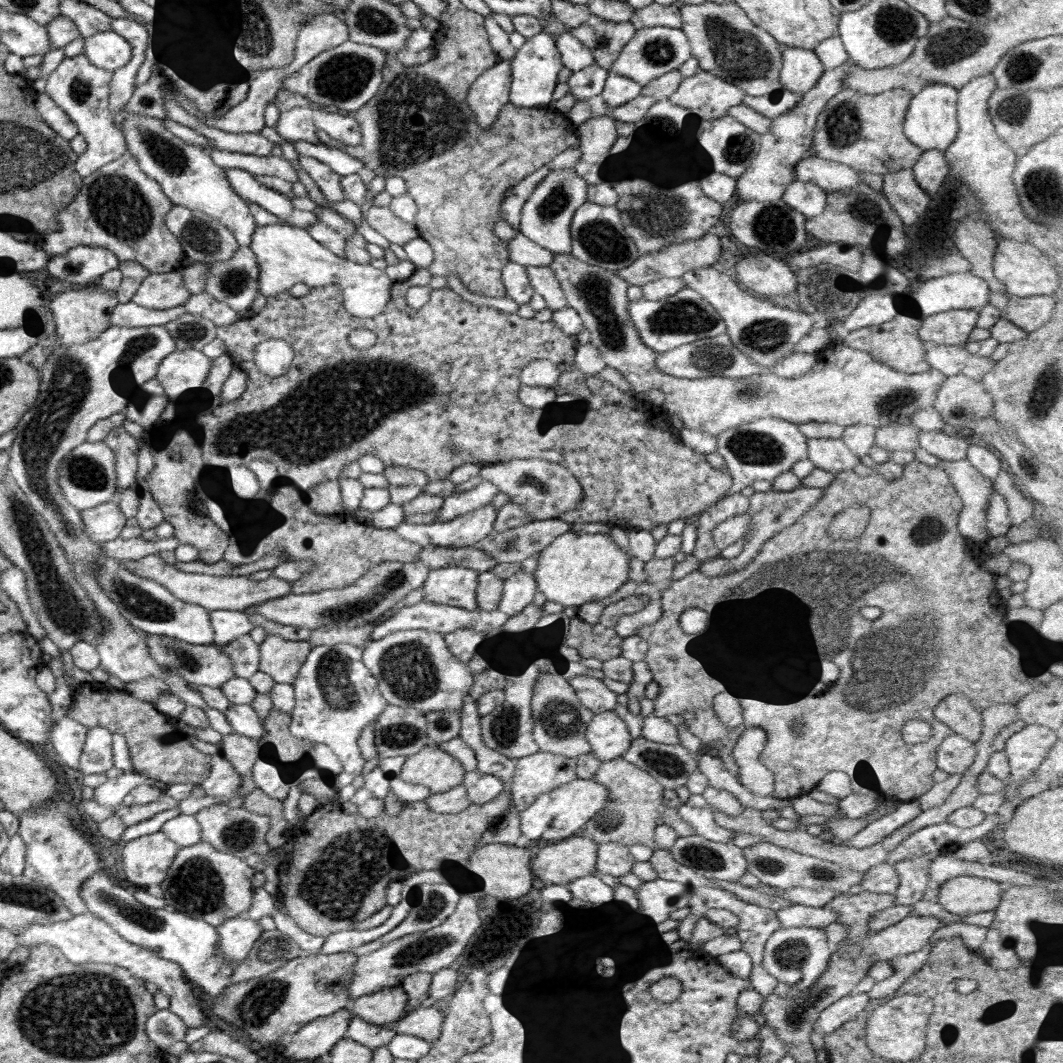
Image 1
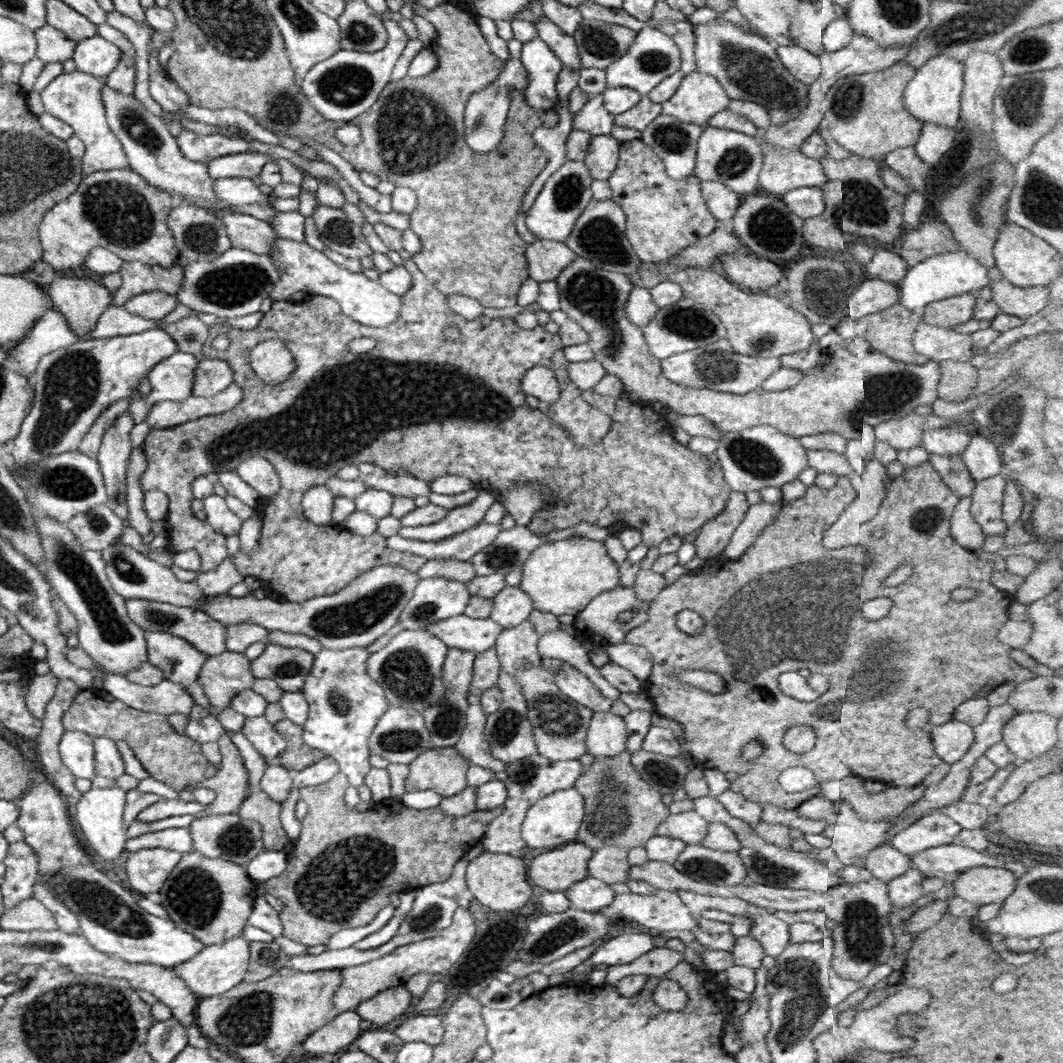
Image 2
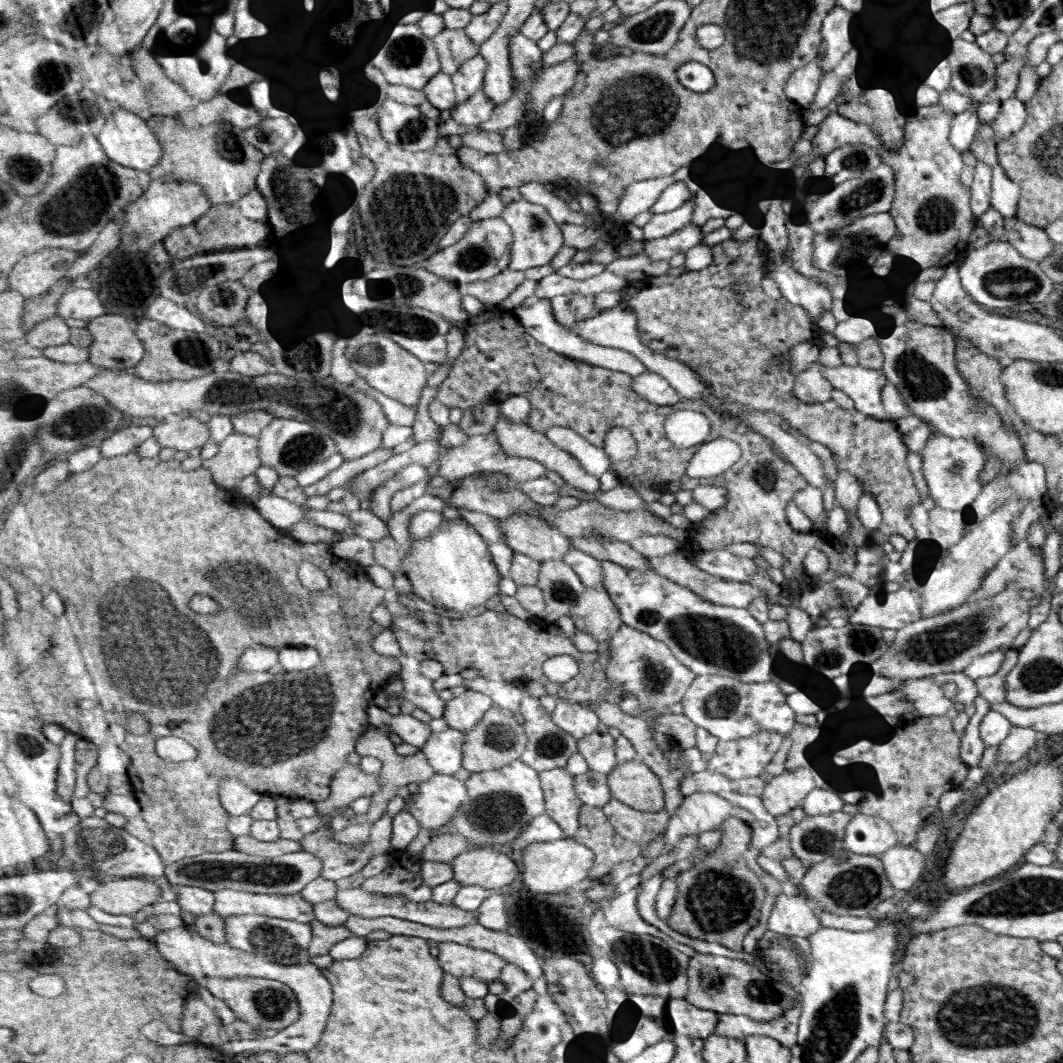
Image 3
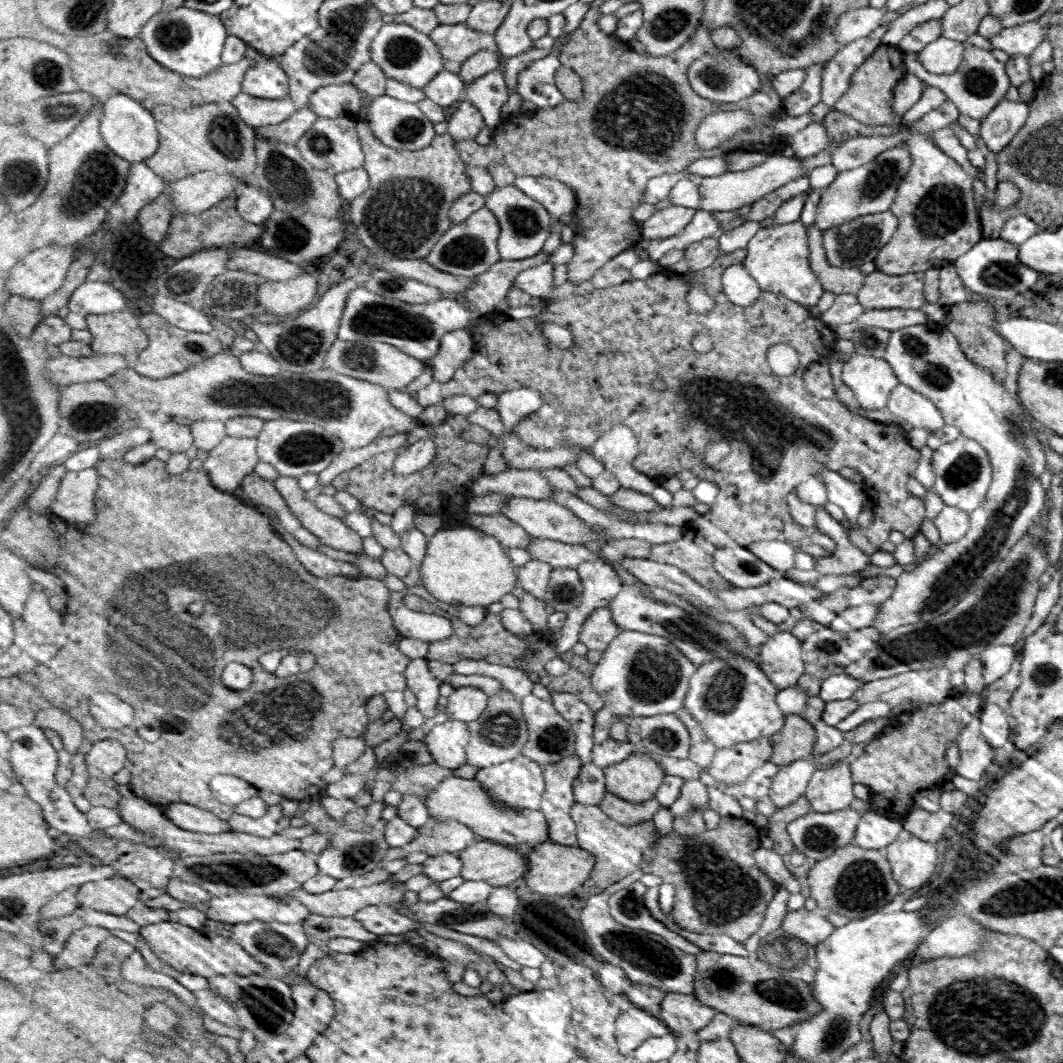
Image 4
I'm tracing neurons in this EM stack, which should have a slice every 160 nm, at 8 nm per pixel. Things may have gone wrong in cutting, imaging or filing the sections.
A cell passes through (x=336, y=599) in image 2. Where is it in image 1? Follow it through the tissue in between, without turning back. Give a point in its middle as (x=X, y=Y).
(x=365, y=602)

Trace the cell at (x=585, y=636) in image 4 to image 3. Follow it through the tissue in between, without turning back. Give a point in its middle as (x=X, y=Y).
(x=595, y=614)

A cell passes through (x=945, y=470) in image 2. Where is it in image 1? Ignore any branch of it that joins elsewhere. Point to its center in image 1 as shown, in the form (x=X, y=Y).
(x=972, y=489)

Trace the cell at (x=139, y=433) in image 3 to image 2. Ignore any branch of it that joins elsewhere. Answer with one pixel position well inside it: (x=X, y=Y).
(x=949, y=442)

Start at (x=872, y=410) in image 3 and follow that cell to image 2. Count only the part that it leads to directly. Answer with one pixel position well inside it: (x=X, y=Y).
(x=172, y=381)

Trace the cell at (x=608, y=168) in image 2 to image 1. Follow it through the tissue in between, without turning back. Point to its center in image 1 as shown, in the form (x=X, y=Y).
(x=596, y=136)

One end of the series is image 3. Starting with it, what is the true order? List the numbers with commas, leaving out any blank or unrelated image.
3, 4, 1, 2

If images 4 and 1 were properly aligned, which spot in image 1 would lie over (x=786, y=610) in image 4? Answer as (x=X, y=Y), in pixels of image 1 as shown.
(x=276, y=610)

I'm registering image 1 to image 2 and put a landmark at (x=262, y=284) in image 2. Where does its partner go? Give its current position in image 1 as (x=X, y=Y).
(x=262, y=274)

